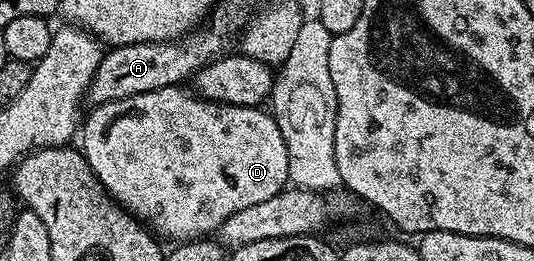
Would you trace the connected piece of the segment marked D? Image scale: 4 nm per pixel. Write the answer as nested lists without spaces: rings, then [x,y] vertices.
[[[170,86],[153,92],[141,92],[137,96],[129,96],[125,100],[113,100],[94,107],[91,115],[84,117],[81,122],[81,149],[87,157],[89,168],[95,173],[95,179],[103,185],[104,190],[111,195],[119,206],[126,208],[136,219],[148,218],[156,222],[171,240],[199,240],[210,232],[218,231],[219,225],[233,212],[241,212],[241,208],[250,208],[253,204],[261,204],[269,200],[269,196],[277,196],[289,182],[289,152],[285,148],[285,140],[281,136],[281,128],[277,128],[274,118],[266,109],[257,106],[230,106],[224,102],[209,102],[200,98],[190,89]]]

